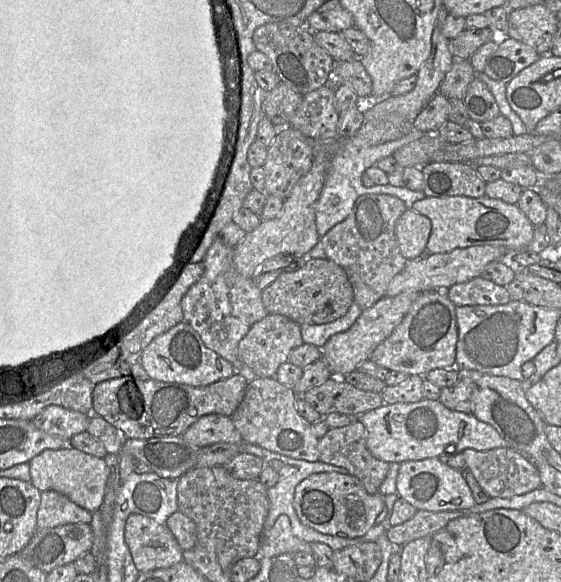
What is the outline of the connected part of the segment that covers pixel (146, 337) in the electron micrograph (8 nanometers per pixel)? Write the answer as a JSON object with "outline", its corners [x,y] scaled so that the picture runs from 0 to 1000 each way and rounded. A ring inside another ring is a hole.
{"outline":[[[362,448],[355,452],[339,452],[324,469],[317,485],[291,514],[291,519],[255,552],[251,552],[235,570],[219,581],[214,588],[214,591],[217,591],[214,600],[214,617],[198,629],[201,634],[194,636],[194,646],[198,651],[232,646],[235,627],[248,622],[255,601],[267,591],[267,588],[285,574],[328,552],[324,514],[335,498],[360,476],[364,464],[365,459]]]}

